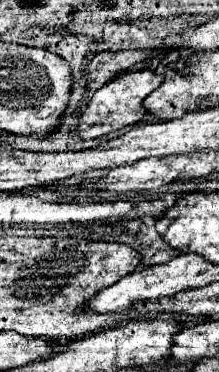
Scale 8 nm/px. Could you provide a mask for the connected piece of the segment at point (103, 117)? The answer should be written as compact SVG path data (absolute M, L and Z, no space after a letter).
M140 70L140 72L126 72L126 74L118 74L116 78L112 78L110 82L106 82L100 90L96 90L96 94L90 98L86 110L80 116L80 124L76 126L76 132L80 134L82 140L88 138L98 138L110 132L116 132L124 126L136 124L142 120L142 116L146 114L142 100L154 92L164 78L160 78L158 74L154 74L152 70Z

